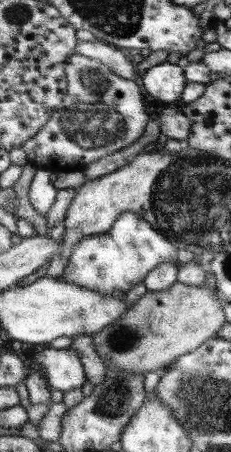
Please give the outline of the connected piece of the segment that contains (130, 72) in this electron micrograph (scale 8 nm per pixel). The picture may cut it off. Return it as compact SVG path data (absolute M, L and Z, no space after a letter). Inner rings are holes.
M96 38L92 42L76 39L75 52L89 59L99 60L120 78L138 80L135 76L134 60L128 59L120 49L110 46L107 42L103 43Z

